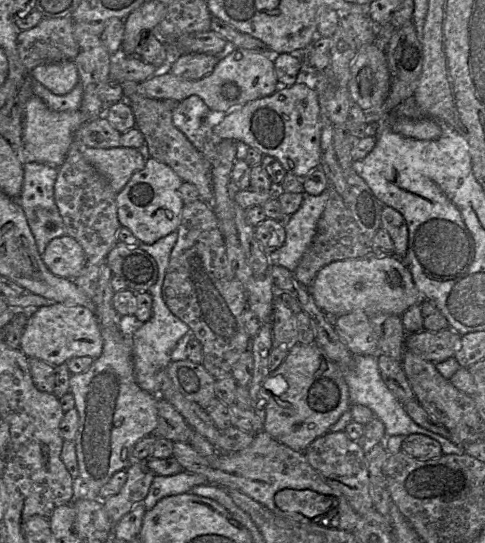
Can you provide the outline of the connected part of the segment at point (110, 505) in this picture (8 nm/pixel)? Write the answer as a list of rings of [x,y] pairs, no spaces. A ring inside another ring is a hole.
[[[145,460],[134,461],[126,469],[126,473],[127,480],[120,492],[102,500],[112,525],[131,511],[135,505],[143,502],[156,476],[148,468]]]

